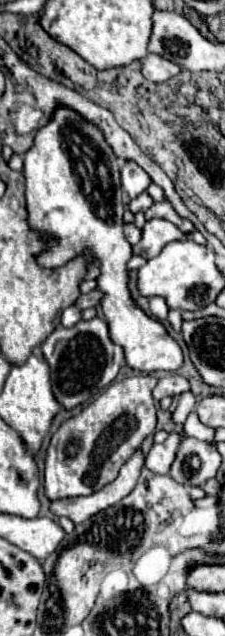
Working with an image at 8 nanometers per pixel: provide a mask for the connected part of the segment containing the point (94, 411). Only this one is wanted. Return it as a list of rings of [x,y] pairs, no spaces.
[[[154,374],[130,376],[122,382],[114,382],[92,404],[82,408],[80,414],[60,424],[44,460],[44,492],[48,500],[88,496],[118,476],[124,462],[132,458],[138,446],[156,428],[156,404],[152,400],[156,382],[158,378]]]

